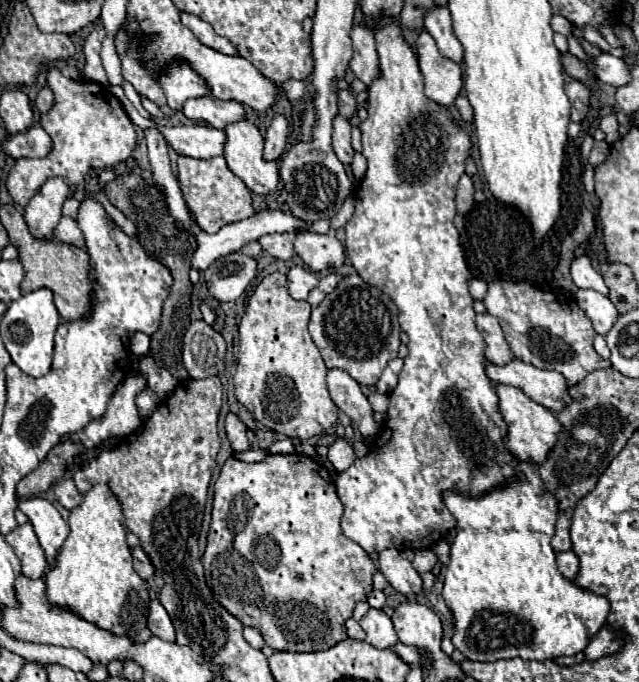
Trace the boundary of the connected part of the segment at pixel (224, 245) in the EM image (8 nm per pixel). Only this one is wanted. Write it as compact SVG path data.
M264 210L264 212L258 212L258 214L254 214L254 216L246 218L246 220L238 220L238 222L224 224L216 234L208 234L208 232L204 232L204 230L200 230L200 228L192 228L192 232L194 232L194 236L196 236L198 246L196 246L194 254L192 254L190 264L192 264L192 268L194 268L194 270L204 272L204 270L210 266L210 262L214 262L214 260L218 260L218 258L222 258L222 256L226 256L226 254L238 252L240 248L244 248L246 244L250 244L250 242L254 242L254 240L258 240L258 238L260 238L260 236L264 236L264 234L290 232L290 230L296 230L296 228L298 228L298 230L302 230L302 228L306 228L306 226L308 226L306 222L302 222L302 220L294 218L292 214L284 214L282 210Z

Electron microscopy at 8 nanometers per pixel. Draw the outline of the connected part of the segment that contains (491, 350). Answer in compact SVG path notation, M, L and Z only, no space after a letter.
M478 314L476 324L478 324L478 330L484 334L484 340L486 340L486 358L488 358L488 362L492 362L496 366L506 366L508 362L512 362L516 358L512 354L508 342L506 342L506 338L504 338L502 326L498 324L498 320L494 316Z

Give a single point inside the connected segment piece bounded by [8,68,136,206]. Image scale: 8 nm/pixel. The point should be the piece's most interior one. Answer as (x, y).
(90, 130)

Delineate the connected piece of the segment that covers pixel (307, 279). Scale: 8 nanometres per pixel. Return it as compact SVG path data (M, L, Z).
M292 266L286 274L288 278L288 290L290 290L290 296L296 298L296 300L306 300L310 290L318 284L318 278L308 272L306 268L302 266Z

